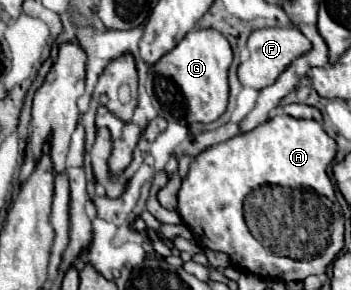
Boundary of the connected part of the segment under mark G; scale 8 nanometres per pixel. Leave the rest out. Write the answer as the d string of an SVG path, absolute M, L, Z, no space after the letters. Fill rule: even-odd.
M193 29L185 39L149 69L147 95L155 109L169 111L183 123L211 123L217 121L229 101L227 73L233 61L231 45L215 29Z

